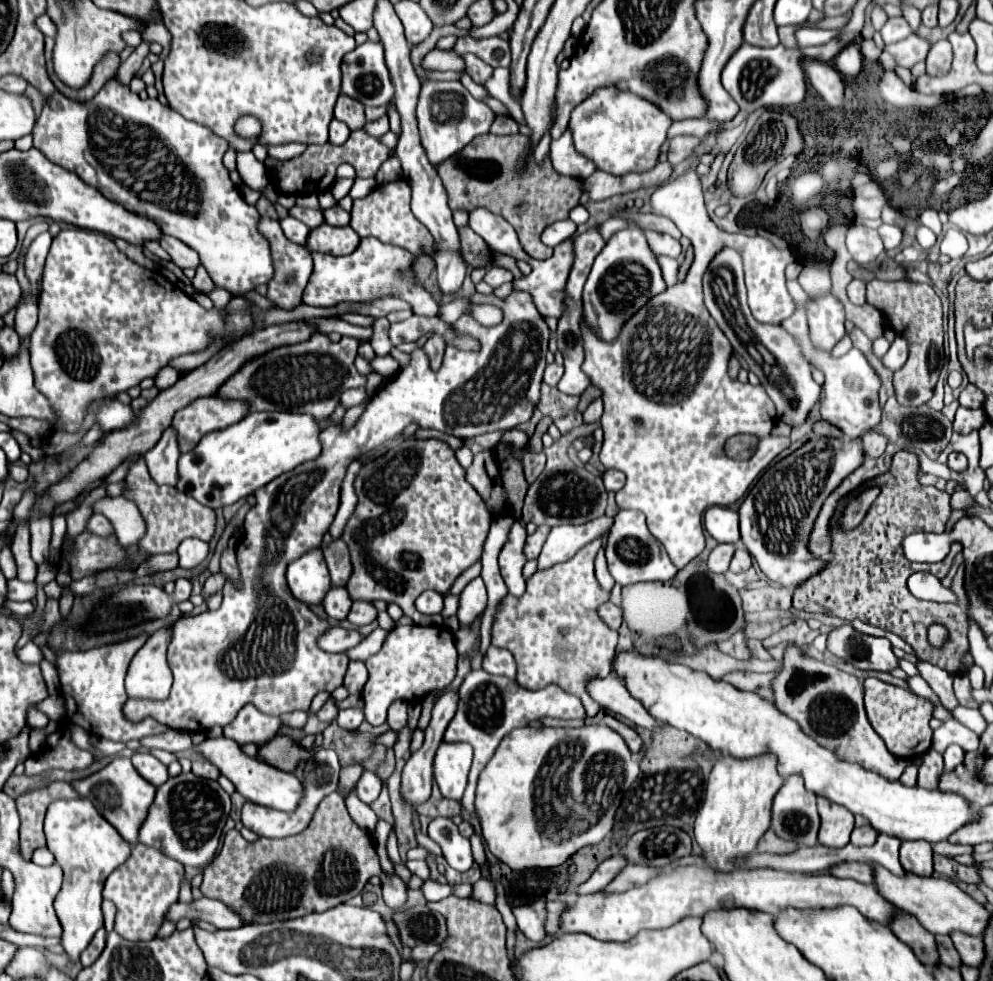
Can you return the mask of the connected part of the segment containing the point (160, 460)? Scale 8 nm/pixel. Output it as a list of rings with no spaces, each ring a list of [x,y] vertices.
[[[168,427],[162,433],[162,439],[156,443],[156,447],[144,455],[152,479],[160,485],[176,483],[178,457],[180,457],[180,447],[178,447],[178,433],[174,427]]]

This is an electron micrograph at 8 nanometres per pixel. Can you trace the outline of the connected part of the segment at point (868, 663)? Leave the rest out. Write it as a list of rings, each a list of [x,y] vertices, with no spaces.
[[[850,625],[836,627],[834,631],[828,633],[828,649],[836,657],[846,659],[858,669],[874,669],[890,673],[900,667],[888,639],[862,635],[854,631]]]

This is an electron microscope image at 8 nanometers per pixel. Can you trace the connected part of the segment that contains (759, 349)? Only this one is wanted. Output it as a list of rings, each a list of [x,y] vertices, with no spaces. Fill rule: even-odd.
[[[724,247],[708,265],[704,273],[704,305],[708,313],[716,319],[722,333],[728,337],[734,353],[748,363],[748,369],[754,371],[760,383],[766,387],[770,399],[778,409],[778,417],[792,427],[800,425],[818,401],[820,385],[812,379],[810,365],[800,355],[794,339],[786,335],[784,329],[776,329],[776,325],[762,325],[752,317],[746,303],[742,257],[736,249]]]

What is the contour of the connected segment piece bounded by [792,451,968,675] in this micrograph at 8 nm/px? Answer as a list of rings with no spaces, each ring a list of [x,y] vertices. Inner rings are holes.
[[[900,451],[894,455],[890,469],[878,479],[874,479],[874,483],[882,485],[882,493],[868,509],[860,527],[852,533],[836,531],[832,535],[832,547],[830,547],[832,555],[828,565],[820,569],[816,575],[808,577],[796,589],[792,607],[798,611],[814,611],[844,621],[860,619],[864,623],[892,631],[912,645],[920,661],[928,661],[954,675],[956,671],[960,673],[964,669],[962,655],[968,651],[968,637],[966,637],[968,621],[964,611],[956,605],[920,601],[906,587],[906,579],[914,571],[930,571],[938,579],[944,579],[952,567],[954,557],[963,548],[960,543],[952,543],[948,557],[934,565],[908,563],[908,559],[904,559],[904,553],[900,551],[900,543],[904,535],[916,531],[944,533],[952,513],[950,495],[936,487],[920,485],[918,471],[920,471],[920,459],[914,451]],[[934,509],[940,511],[942,515],[940,519],[928,517],[930,511]],[[934,623],[940,623],[948,629],[948,637],[940,647],[934,647],[928,641],[928,627]]]

